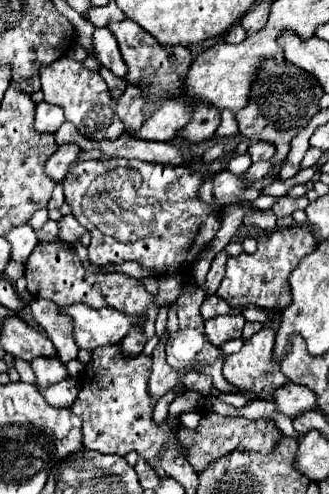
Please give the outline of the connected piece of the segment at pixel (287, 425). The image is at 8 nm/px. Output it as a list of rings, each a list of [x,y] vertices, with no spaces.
[[[275,414],[275,416],[271,416],[273,420],[275,420],[275,424],[281,428],[281,432],[283,434],[289,434],[289,436],[293,436],[293,438],[299,438],[301,434],[297,434],[297,430],[293,428],[293,422],[285,416],[285,414]]]

